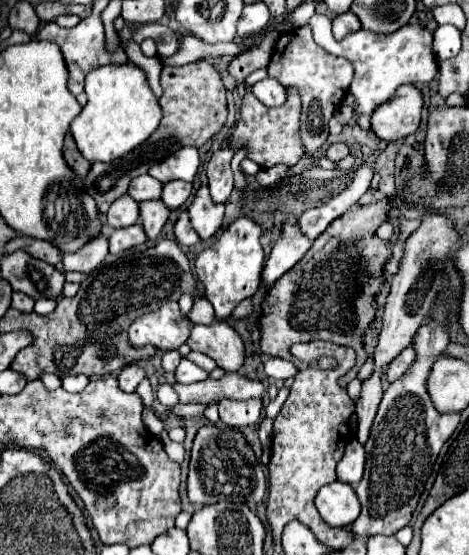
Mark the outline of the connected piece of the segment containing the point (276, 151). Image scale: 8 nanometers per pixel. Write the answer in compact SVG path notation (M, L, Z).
M293 89L287 95L289 95L287 103L281 107L265 107L263 103L257 103L257 97L253 93L247 93L241 99L241 119L235 125L231 143L249 145L247 157L251 157L261 168L265 166L270 168L280 162L292 167L304 154L304 147L299 137L301 101L299 101L297 91Z

